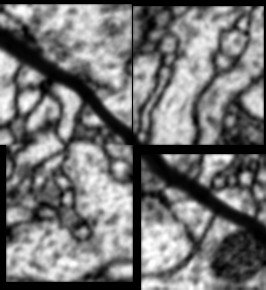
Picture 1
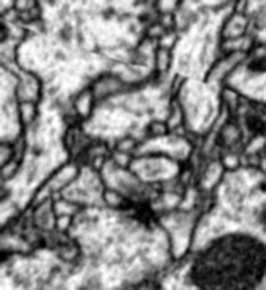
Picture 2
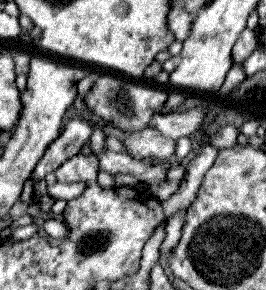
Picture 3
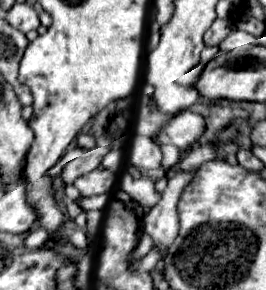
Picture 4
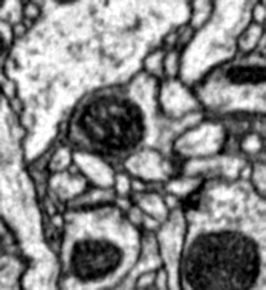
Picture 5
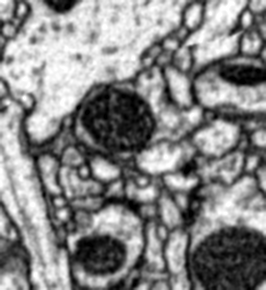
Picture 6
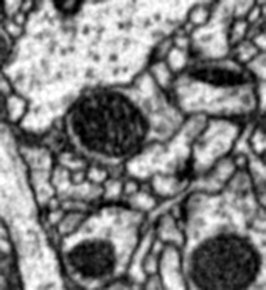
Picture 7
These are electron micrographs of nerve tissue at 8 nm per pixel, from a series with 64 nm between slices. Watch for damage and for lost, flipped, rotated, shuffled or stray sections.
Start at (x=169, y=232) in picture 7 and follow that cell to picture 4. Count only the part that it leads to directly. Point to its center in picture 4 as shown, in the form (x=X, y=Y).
(x=142, y=190)

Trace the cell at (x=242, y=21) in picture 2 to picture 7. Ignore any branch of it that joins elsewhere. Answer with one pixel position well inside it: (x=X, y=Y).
(x=246, y=51)

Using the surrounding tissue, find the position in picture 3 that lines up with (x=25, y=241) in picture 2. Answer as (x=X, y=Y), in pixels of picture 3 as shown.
(x=20, y=227)

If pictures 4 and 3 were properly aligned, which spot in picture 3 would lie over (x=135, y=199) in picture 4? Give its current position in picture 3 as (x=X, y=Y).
(x=149, y=186)

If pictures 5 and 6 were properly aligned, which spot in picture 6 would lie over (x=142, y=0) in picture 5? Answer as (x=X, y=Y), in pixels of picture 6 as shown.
(x=135, y=5)

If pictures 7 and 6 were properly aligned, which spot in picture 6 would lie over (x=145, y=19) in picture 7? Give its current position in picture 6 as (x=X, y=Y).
(x=137, y=22)

